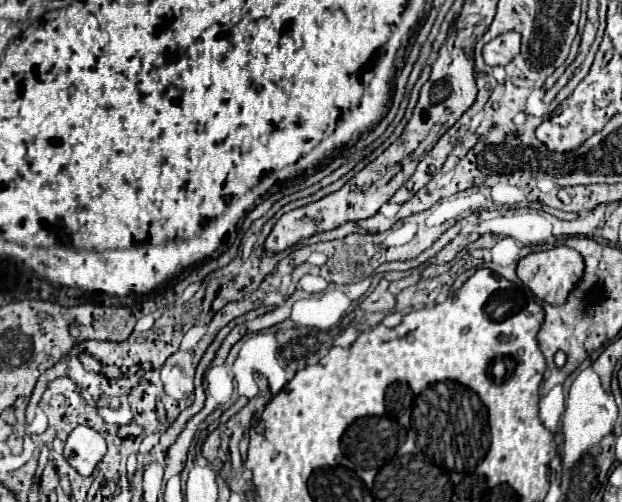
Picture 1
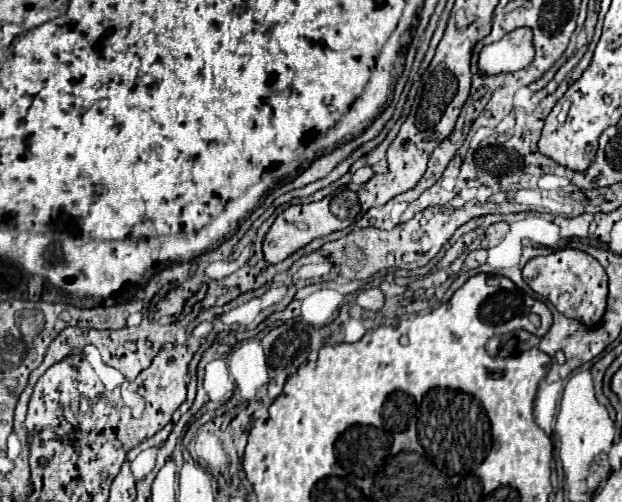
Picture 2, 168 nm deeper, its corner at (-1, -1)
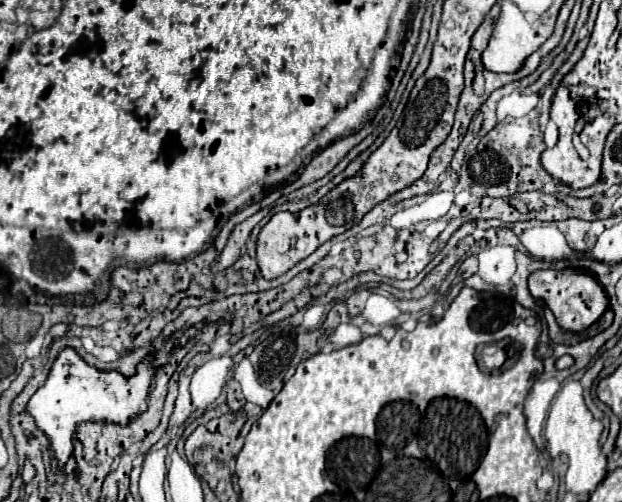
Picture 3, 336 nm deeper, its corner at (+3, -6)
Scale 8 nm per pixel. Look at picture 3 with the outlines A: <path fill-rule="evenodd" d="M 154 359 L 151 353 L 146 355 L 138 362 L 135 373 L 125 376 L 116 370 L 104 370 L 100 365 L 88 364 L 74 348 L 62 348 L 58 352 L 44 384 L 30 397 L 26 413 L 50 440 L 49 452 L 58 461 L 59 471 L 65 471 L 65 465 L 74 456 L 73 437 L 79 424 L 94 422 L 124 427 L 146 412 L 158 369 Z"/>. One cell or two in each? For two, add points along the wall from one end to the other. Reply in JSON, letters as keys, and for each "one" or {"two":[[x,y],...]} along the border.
{"A":"one"}

